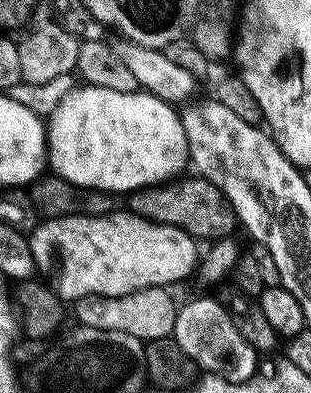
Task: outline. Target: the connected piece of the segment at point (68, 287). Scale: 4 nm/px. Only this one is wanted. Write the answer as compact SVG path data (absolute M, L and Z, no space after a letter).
M130 212L122 213L49 218L30 231L34 269L44 274L46 285L58 298L74 300L90 294L121 296L150 286L167 288L170 282L196 273L201 257L201 250L195 247L196 239L172 226L162 226Z

